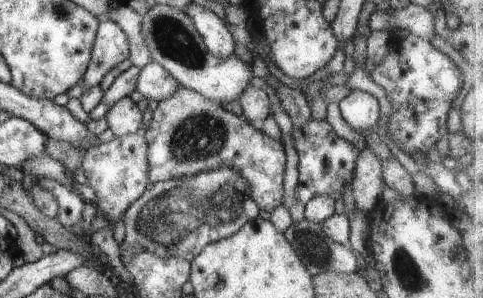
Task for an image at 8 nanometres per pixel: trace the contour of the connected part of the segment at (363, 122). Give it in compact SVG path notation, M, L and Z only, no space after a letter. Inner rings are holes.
M353 90L346 95L338 107L344 121L354 131L376 129L380 106L375 96L362 90Z

